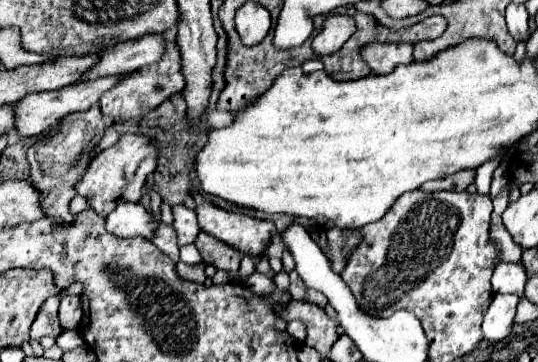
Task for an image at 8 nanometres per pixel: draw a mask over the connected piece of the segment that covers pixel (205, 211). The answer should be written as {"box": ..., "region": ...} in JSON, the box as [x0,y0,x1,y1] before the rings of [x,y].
{"box":[192,191,274,257],"region":[[[196,191],[192,195],[196,201],[196,215],[202,231],[236,247],[242,253],[250,253],[252,257],[264,253],[264,243],[274,233],[272,221],[220,209]]]}

